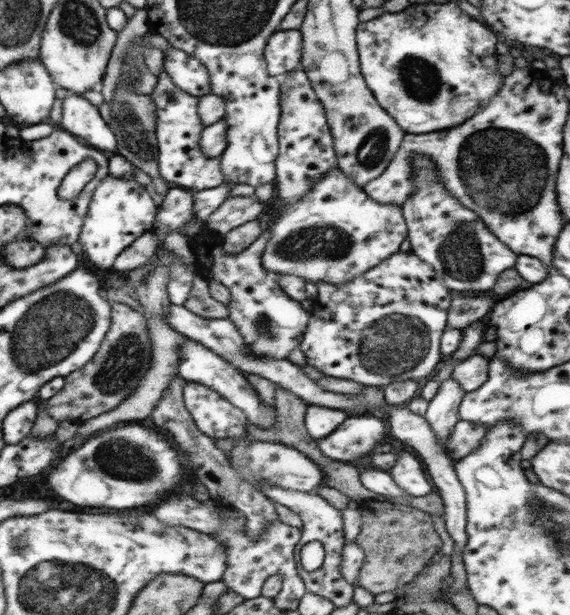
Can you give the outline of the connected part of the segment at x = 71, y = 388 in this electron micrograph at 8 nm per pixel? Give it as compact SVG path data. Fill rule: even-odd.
M111 302L111 323L93 359L65 376L64 386L44 402L44 411L58 423L85 422L113 411L131 395L151 363L151 342L146 317L129 305Z

